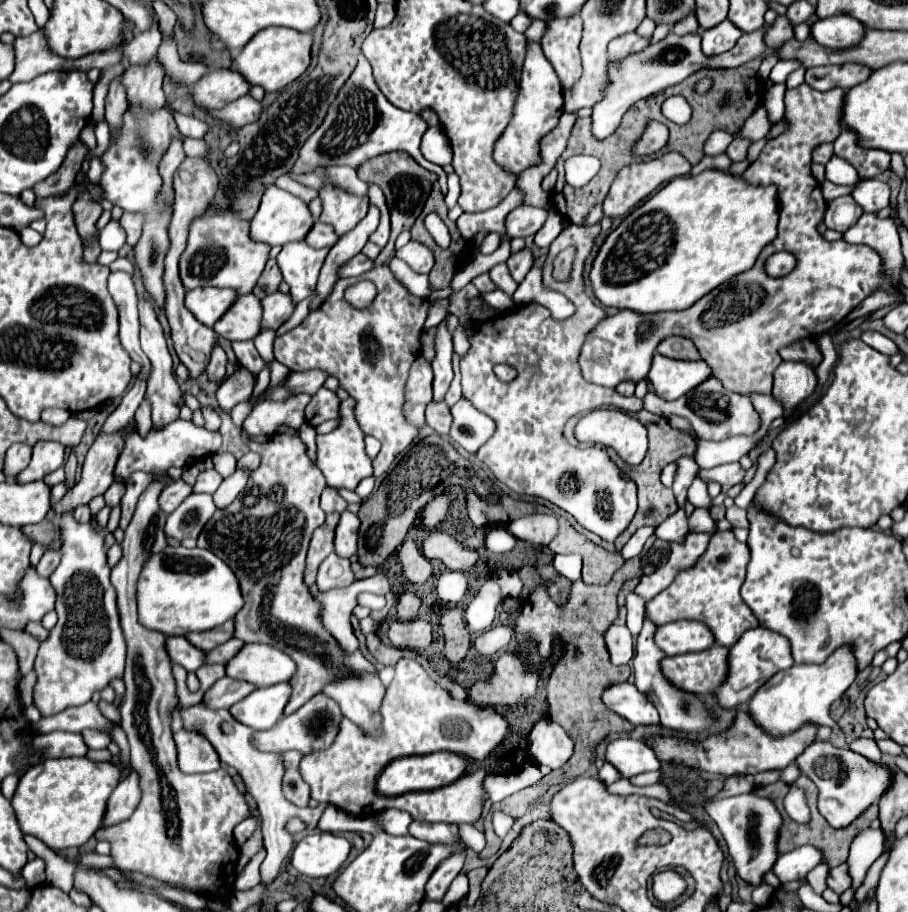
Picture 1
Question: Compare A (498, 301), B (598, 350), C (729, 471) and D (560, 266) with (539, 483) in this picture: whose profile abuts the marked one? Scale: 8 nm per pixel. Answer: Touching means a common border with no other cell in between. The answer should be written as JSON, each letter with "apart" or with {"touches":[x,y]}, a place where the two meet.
{"A":{"touches":[507,309]},"B":{"touches":[579,361]},"C":"apart","D":{"touches":[572,264]}}

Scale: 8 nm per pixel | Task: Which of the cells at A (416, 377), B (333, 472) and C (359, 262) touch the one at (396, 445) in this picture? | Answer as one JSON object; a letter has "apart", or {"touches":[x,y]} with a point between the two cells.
{"A":{"touches":[405,397]},"B":{"touches":[356,416]},"C":{"touches":[360,274]}}

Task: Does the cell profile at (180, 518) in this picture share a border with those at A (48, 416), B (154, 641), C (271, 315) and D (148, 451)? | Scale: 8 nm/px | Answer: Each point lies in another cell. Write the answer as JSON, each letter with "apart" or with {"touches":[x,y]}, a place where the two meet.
{"A":"apart","B":{"touches":[164,526]},"C":"apart","D":"apart"}

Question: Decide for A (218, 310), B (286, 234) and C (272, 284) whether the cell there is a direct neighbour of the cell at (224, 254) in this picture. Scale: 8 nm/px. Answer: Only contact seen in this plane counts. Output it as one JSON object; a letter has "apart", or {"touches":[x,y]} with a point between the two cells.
{"A":{"touches":[215,286]},"B":{"touches":[255,239]},"C":{"touches":[261,275]}}

